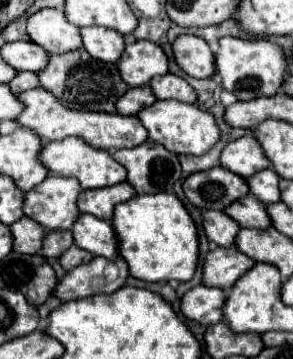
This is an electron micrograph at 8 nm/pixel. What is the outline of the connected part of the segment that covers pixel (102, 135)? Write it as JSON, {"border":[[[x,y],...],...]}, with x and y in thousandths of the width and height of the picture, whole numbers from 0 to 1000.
{"border":[[[147,242],[85,253],[65,265],[65,276],[85,287],[85,309],[65,320],[58,343],[72,343],[92,359],[113,359],[147,393],[208,393],[222,382],[283,382],[311,409],[324,415],[420,415],[420,409],[468,409],[474,398],[502,393],[502,365],[488,343],[474,343],[468,326],[399,320],[399,315],[311,315],[311,309],[256,309],[229,304]]]}

